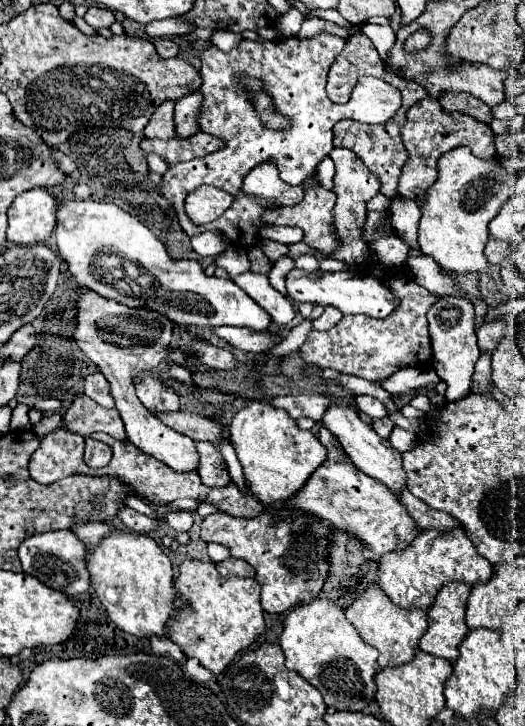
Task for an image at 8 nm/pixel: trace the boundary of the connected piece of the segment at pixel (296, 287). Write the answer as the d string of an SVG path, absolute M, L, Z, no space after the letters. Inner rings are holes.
M290 270L286 276L286 290L288 298L294 302L318 302L322 306L336 306L344 314L364 314L372 318L384 318L390 316L398 306L400 298L386 288L376 278L370 278L366 274L354 274L354 272L306 272L306 270Z

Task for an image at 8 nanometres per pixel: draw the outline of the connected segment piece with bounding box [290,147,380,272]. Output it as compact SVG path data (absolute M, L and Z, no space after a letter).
M334 147L329 154L330 158L336 164L336 176L334 176L334 194L338 196L338 202L334 206L334 230L336 230L336 238L338 238L338 248L332 254L324 254L320 250L314 250L310 246L306 246L304 242L296 242L290 246L290 254L292 256L302 256L302 254L312 254L318 260L324 258L332 258L332 260L340 260L346 264L348 270L362 270L364 266L368 268L372 264L372 256L368 250L368 244L364 240L364 224L366 224L366 202L370 198L374 198L380 192L380 180L376 178L376 174L372 174L364 162L356 156L352 150L348 148Z

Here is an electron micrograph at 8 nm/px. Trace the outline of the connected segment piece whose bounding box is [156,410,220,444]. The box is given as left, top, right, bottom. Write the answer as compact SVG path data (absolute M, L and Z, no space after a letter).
M160 412L156 414L156 418L160 418L168 428L192 438L192 440L208 440L212 444L218 444L220 440L220 428L216 422L198 416L194 412Z

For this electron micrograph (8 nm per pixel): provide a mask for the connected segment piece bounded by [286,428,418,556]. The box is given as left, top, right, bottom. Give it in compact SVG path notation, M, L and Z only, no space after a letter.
M320 428L318 438L324 444L324 448L328 450L328 456L314 470L314 474L306 480L306 484L286 502L292 508L306 510L320 518L326 518L342 532L358 538L376 556L382 556L382 554L394 552L394 550L402 550L404 546L408 546L408 542L412 542L412 538L416 538L418 526L408 516L406 508L398 502L398 498L394 494L390 494L388 486L366 476L362 470L356 470L356 466L352 466L352 462L348 462L348 458L344 458L344 450L340 450L340 446L336 446L336 438L332 438L332 434L328 434L328 430Z

